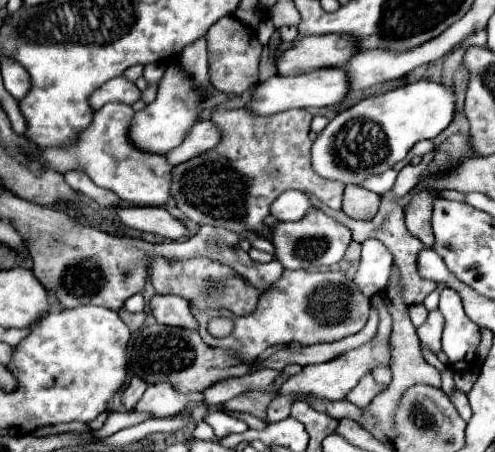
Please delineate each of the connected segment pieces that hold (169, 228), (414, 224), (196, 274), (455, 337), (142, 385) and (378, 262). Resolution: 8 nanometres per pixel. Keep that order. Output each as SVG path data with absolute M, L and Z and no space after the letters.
M115 207L119 221L135 231L151 231L169 239L187 235L181 221L173 219L163 207Z
M423 191L421 195L417 195L417 199L413 199L413 203L409 203L409 207L405 207L405 221L407 221L409 233L427 247L433 247L433 233L431 233L431 223L429 223L431 199L433 199L433 193Z
M153 255L153 259L147 265L147 271L149 271L149 281L153 283L157 293L181 295L201 307L223 307L229 309L233 315L251 313L255 307L255 299L261 295L259 289L255 289L245 279L241 279L241 275L237 275L231 267L215 263L207 257L179 261L179 259L165 259Z
M443 289L439 297L439 311L445 317L443 329L443 353L449 359L449 367L455 371L467 371L467 353L475 353L479 345L479 327L465 315L459 295L453 289Z
M133 377L131 383L127 385L127 389L125 389L123 395L121 395L121 405L123 405L127 411L133 411L135 405L137 405L137 401L139 401L141 395L145 393L145 389L147 389L147 383L145 383L143 379L139 379L139 377Z
M377 239L365 241L361 249L359 271L353 277L353 283L359 289L359 293L367 299L383 293L389 275L391 275L389 251Z

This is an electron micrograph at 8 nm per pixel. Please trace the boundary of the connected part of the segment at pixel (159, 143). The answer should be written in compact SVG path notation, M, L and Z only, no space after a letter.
M171 65L165 69L165 75L157 89L157 99L149 105L145 105L141 111L137 111L129 125L129 139L139 151L147 153L167 153L169 149L177 147L181 139L185 137L185 131L197 121L197 103L201 101L201 95L197 93L195 85L185 77L185 73L179 69L179 65Z

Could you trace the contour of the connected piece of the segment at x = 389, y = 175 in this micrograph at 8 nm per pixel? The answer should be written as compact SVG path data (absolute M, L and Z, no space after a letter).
M389 169L383 175L377 175L375 179L369 179L369 183L365 183L365 189L375 191L379 195L385 195L395 185L395 179L397 179L397 171L395 169Z

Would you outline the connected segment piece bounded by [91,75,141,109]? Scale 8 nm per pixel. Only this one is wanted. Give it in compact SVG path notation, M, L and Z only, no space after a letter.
M115 77L111 81L107 81L105 85L101 85L93 95L91 95L91 107L99 109L101 105L109 103L109 101L123 101L123 103L135 103L137 99L141 99L141 91L135 87L133 81L129 81L127 77Z

